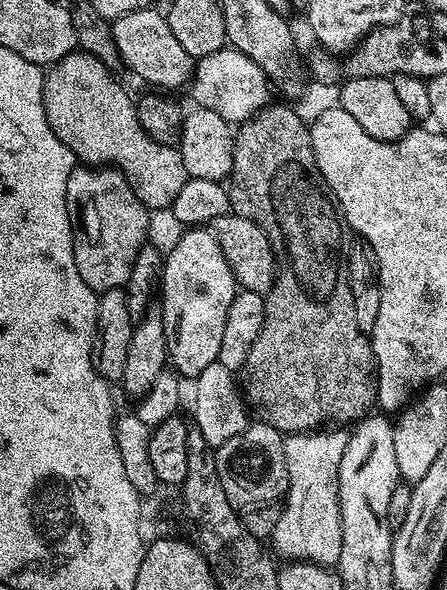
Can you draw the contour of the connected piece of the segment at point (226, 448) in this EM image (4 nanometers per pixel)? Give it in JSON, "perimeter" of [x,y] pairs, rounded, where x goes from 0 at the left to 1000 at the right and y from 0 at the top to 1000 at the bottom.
{"perimeter":[[[568,715],[541,734],[510,742],[483,759],[483,797],[492,803],[492,824],[501,824],[501,837],[510,837],[510,851],[532,864],[557,864],[588,854],[611,854],[638,842],[647,827],[644,783],[635,776],[635,739],[620,732],[606,719]]]}

